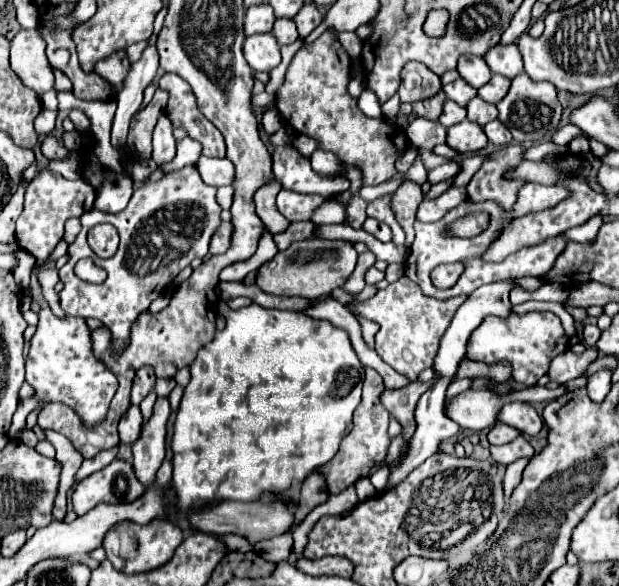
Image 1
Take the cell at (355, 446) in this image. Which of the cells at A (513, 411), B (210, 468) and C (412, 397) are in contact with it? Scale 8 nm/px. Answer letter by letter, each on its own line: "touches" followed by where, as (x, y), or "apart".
A: apart
B: touches (352, 420)
C: touches (383, 405)

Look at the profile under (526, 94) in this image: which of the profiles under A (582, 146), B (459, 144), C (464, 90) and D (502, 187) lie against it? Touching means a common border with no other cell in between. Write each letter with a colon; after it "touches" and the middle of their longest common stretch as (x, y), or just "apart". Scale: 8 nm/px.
A: apart
B: apart
C: apart
D: touches (520, 144)

